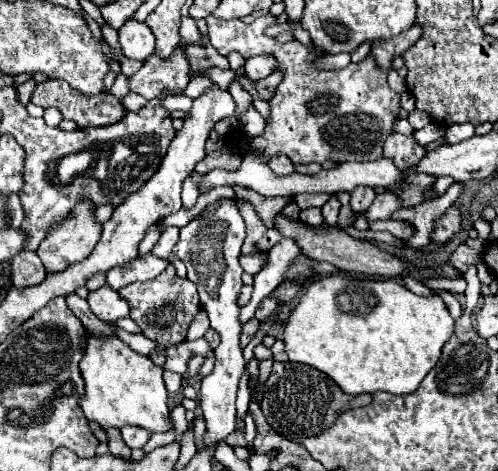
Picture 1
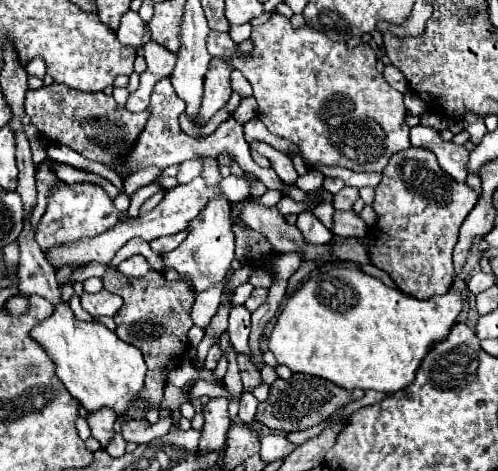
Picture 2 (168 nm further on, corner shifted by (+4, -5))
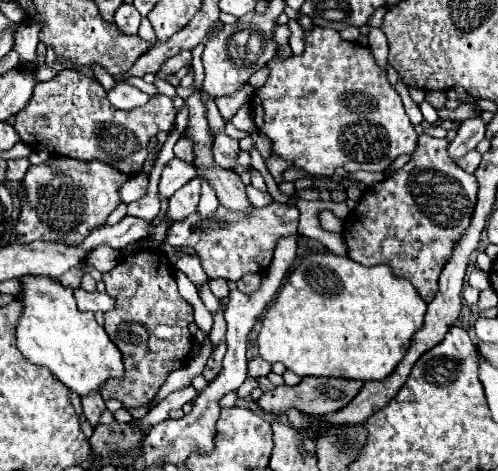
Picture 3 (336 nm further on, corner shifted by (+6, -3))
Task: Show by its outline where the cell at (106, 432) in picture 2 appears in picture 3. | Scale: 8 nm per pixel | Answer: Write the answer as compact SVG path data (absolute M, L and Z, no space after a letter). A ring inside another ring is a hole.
M94 391L92 395L82 397L82 407L84 407L84 417L86 417L86 421L88 421L92 427L96 427L96 425L100 423L102 411L106 411L106 403L104 403L104 399L100 397L100 393Z

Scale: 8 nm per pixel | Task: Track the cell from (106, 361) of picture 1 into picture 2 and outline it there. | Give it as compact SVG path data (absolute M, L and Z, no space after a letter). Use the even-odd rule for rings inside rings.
M58 303L54 305L54 313L30 331L30 337L38 341L46 355L52 359L54 375L88 411L110 407L122 415L126 407L136 401L146 375L142 353L118 339L116 333L106 329L102 323L80 321L74 317L68 303Z

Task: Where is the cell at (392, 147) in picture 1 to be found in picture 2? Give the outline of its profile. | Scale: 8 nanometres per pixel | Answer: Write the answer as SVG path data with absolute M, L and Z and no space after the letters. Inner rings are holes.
M410 147L396 153L384 169L382 183L376 187L372 207L378 215L378 227L374 225L368 233L374 241L368 261L388 273L402 293L416 299L448 293L454 275L452 249L458 241L458 229L476 201L478 193L442 171L430 149Z

